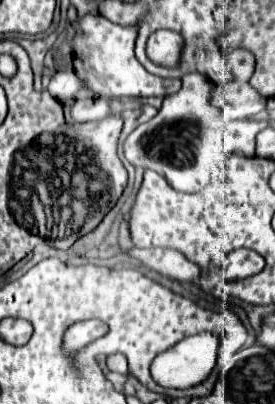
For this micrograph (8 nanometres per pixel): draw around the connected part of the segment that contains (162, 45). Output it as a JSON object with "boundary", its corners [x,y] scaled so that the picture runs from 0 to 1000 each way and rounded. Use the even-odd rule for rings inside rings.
{"boundary":[[[575,74],[538,94],[538,139],[596,163],[633,163],[662,124],[662,94],[618,74]]]}

